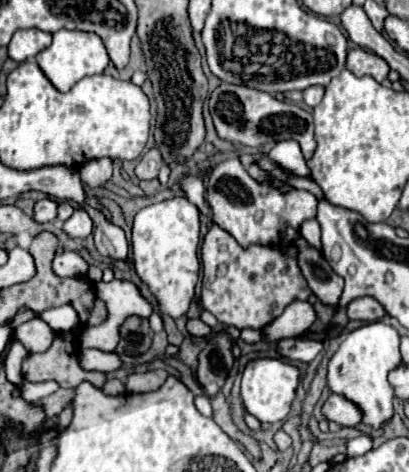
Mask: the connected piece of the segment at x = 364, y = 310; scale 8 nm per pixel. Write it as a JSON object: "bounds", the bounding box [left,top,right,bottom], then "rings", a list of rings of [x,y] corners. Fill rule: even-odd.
{"bounds":[347,298,385,322],"rings":[[[355,298],[347,306],[347,318],[349,320],[363,320],[363,322],[375,322],[385,314],[383,306],[375,298]]]}

